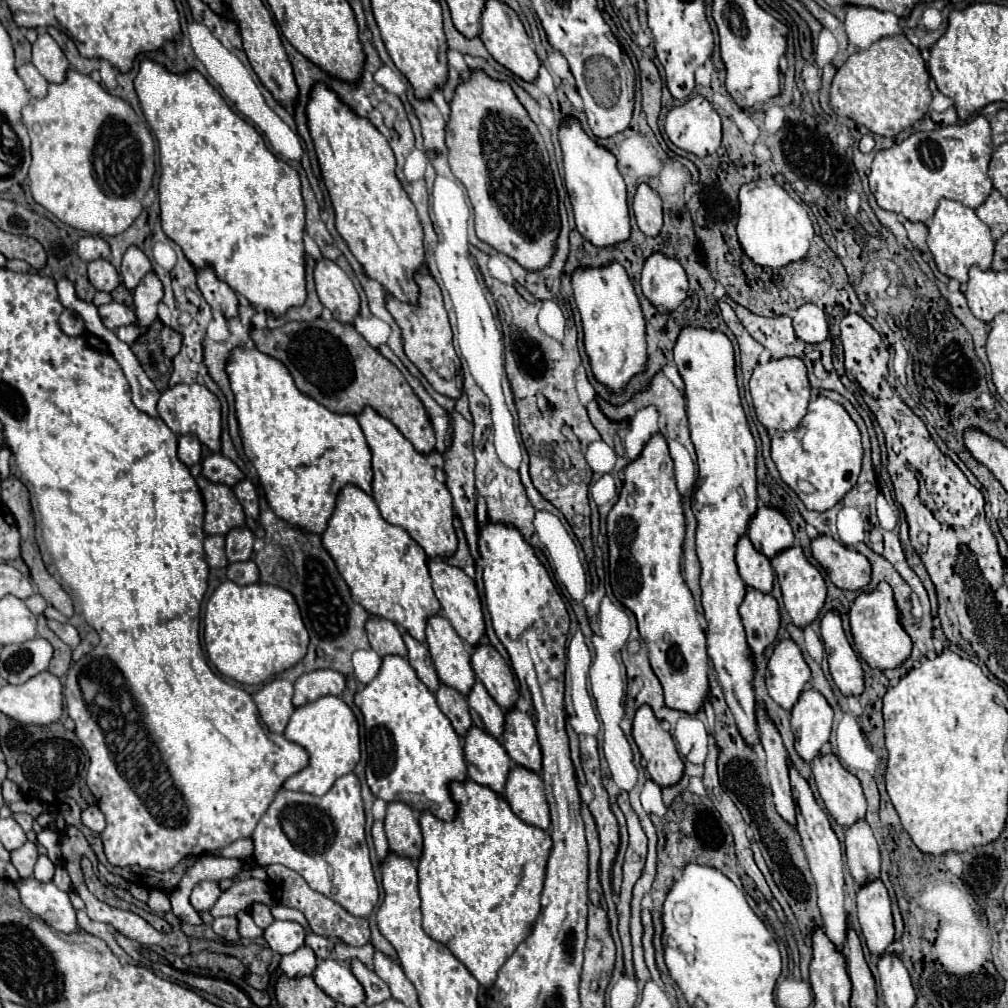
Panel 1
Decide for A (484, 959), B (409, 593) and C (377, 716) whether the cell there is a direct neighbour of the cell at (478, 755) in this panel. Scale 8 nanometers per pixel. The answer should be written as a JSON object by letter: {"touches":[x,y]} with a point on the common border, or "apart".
{"A":{"touches":[484,784]},"B":"apart","C":{"touches":[464,758]}}

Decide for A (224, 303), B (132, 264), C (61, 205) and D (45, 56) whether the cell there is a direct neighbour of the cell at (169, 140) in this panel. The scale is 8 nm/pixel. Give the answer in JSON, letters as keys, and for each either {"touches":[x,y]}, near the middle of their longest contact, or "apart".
{"A":{"touches":[221,279]},"B":"apart","C":{"touches":[154,140]},"D":"apart"}

